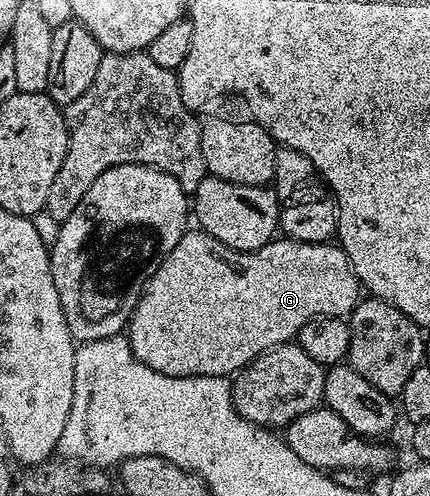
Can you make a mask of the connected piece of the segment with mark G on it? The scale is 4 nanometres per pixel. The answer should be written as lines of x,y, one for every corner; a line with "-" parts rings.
192,228
184,233
182,240
178,240
176,247
166,255
162,264
154,272
154,276
140,291
140,299
126,327
126,337
137,360
154,368
154,372
162,372
166,376
174,376
175,378
197,378
198,376
228,378
250,365
259,354
265,354
267,350
273,350
276,346
291,343
310,320
315,318
347,319
361,298
360,282
356,278
356,273
352,271
352,265
346,252
340,249
339,245
327,242
293,242
291,238
280,236
267,242
262,248
245,252
232,250
229,246
224,246
218,240
214,240
214,236
205,234
199,228

